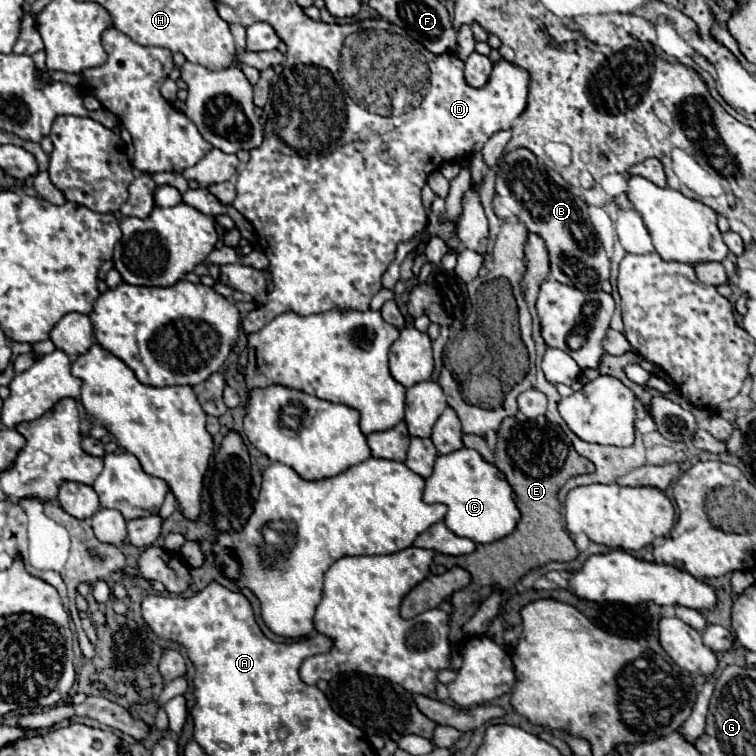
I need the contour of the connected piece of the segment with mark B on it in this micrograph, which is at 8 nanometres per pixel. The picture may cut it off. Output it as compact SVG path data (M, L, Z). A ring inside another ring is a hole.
M518 148L504 158L504 164L500 164L494 210L504 220L506 214L516 216L532 234L544 240L550 260L550 276L554 280L584 292L600 290L600 284L608 280L610 258L592 228L588 204L556 170L548 172L530 150Z

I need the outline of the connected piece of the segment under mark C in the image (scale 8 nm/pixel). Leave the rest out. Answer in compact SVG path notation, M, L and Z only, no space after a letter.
M460 448L452 454L436 458L434 472L426 478L424 502L446 504L446 528L456 536L470 538L476 544L490 544L512 534L516 522L520 520L520 512L512 498L512 488L504 474L494 464L484 462L482 456L470 448Z

